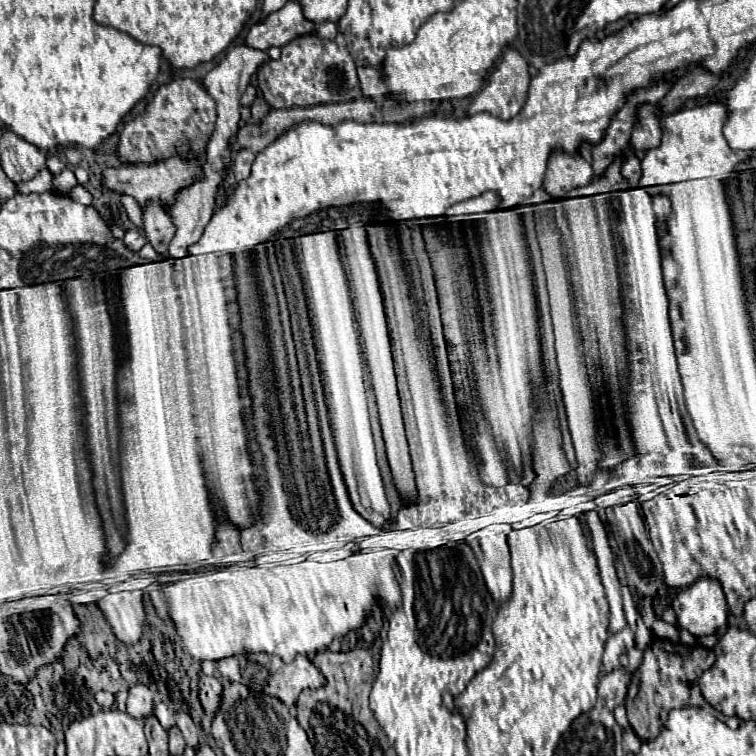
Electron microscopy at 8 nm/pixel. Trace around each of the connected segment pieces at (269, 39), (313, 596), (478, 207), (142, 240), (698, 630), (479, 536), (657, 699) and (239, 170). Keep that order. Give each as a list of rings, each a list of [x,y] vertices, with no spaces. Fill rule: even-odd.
[[[287,2],[281,10],[267,14],[263,20],[255,22],[245,38],[247,48],[255,50],[269,50],[271,46],[283,46],[291,42],[293,38],[307,34],[307,32],[317,32],[319,38],[335,40],[337,36],[337,24],[335,22],[323,22],[323,24],[313,24],[303,18],[299,2]]]
[[[379,530],[379,534],[362,538],[353,556],[339,562],[319,564],[305,560],[293,566],[255,566],[245,570],[231,570],[237,566],[227,566],[163,586],[161,590],[165,594],[169,616],[175,624],[183,652],[199,662],[219,662],[223,658],[249,652],[275,654],[283,662],[295,660],[297,654],[304,654],[312,660],[321,648],[327,648],[333,642],[335,636],[345,636],[349,630],[355,630],[365,622],[371,614],[375,596],[383,596],[391,608],[397,608],[401,604],[401,592],[392,566],[399,553],[399,530]]]
[[[485,192],[483,196],[477,196],[475,200],[465,200],[447,210],[447,214],[471,214],[471,212],[489,212],[495,210],[499,204],[499,196],[493,192]]]
[[[127,230],[127,234],[125,234],[123,242],[125,242],[125,246],[127,246],[129,250],[139,252],[139,250],[147,244],[147,238],[145,238],[139,230]]]
[[[701,576],[695,584],[681,590],[673,600],[679,628],[689,630],[693,636],[717,634],[727,626],[729,608],[719,580]]]
[[[493,524],[465,538],[465,542],[475,552],[487,590],[499,604],[503,604],[511,596],[513,574],[509,562],[509,546],[507,546],[509,532],[511,532],[509,524]]]
[[[653,640],[643,656],[641,666],[632,674],[625,707],[629,724],[640,740],[652,740],[660,733],[669,710],[685,706],[707,708],[705,698],[699,692],[699,676],[715,664],[715,654],[703,646],[685,646],[681,642]]]
[[[241,150],[233,160],[233,174],[237,180],[247,180],[251,174],[251,164],[255,160],[255,154],[251,150]]]

